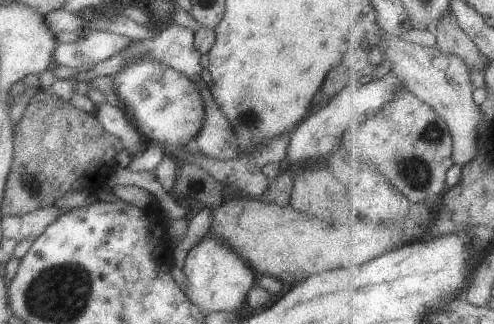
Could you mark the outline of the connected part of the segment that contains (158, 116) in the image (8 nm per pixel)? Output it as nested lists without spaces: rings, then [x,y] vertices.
[[[141,60],[141,62],[133,62],[127,64],[121,72],[117,72],[112,77],[113,92],[119,98],[121,107],[124,107],[125,113],[130,117],[131,122],[135,124],[137,130],[145,138],[146,142],[149,140],[157,140],[157,142],[164,142],[169,148],[192,145],[193,138],[199,134],[201,126],[203,126],[203,118],[205,118],[205,104],[201,98],[199,88],[183,76],[178,70],[163,64],[161,60]]]

